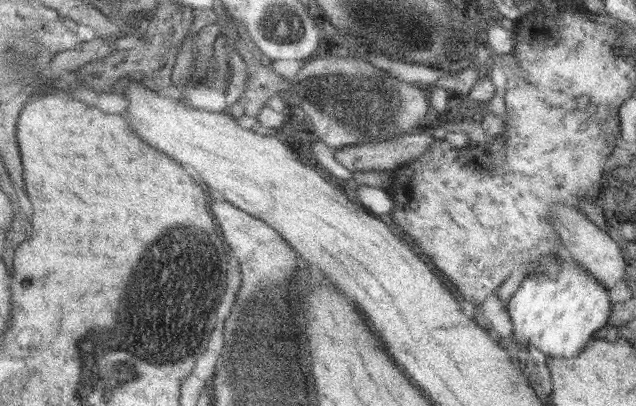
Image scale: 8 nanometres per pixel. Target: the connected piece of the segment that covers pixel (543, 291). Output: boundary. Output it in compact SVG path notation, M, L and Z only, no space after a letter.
M557 256L556 259L559 264L557 277L547 278L543 269L527 274L508 300L506 311L513 325L512 342L516 342L519 349L527 350L531 345L545 357L573 358L605 325L611 303L607 289L583 267L573 260Z

